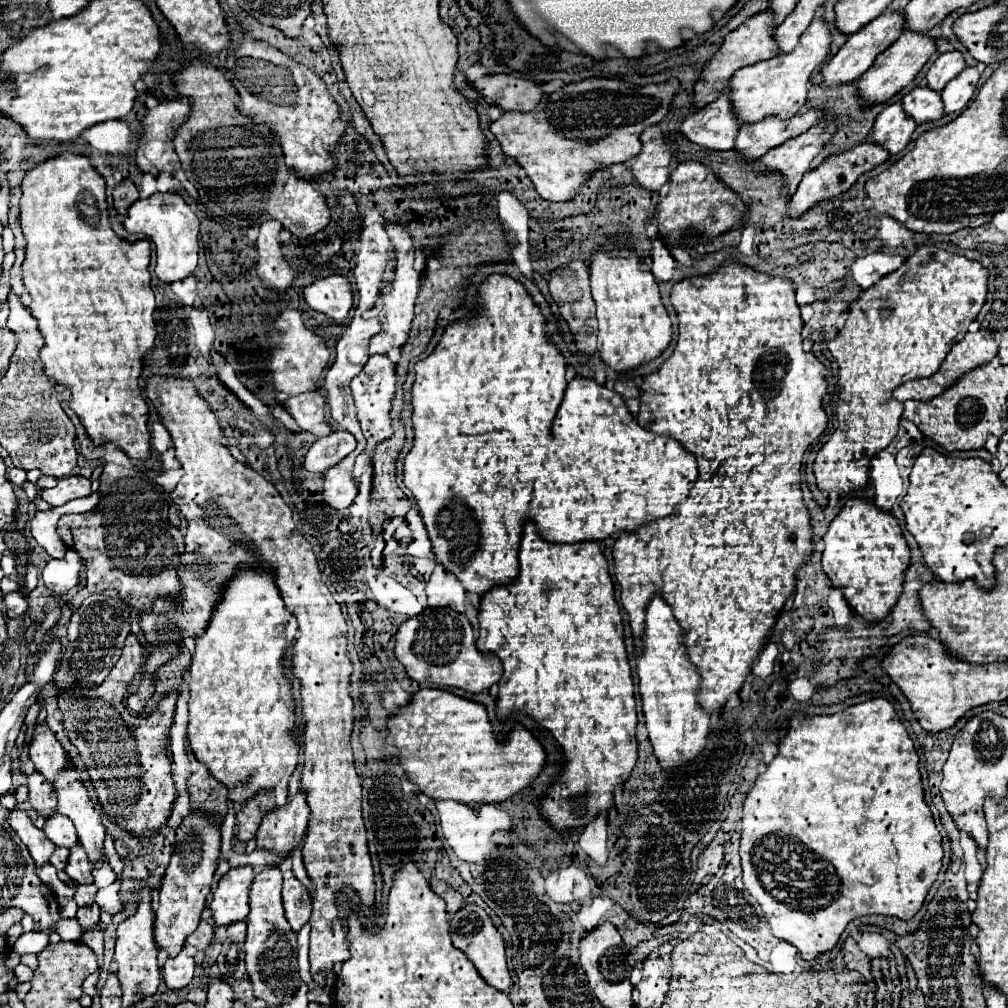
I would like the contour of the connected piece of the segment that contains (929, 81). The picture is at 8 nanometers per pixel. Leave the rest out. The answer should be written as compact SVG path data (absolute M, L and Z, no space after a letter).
M950 51L950 53L940 55L926 71L926 87L940 93L950 79L954 79L958 73L964 71L964 67L966 67L966 63L964 63L962 53Z

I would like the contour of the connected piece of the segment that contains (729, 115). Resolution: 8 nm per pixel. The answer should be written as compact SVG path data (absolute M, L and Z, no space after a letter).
M724 91L720 99L706 105L692 117L686 117L678 129L678 133L684 135L688 141L712 151L732 149L738 131L740 123L730 105L728 91Z

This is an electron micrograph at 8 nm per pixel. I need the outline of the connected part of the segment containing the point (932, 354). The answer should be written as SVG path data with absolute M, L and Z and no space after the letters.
M924 245L924 247L918 247L916 253L914 253L912 257L908 257L906 263L904 263L898 271L894 271L894 273L882 277L876 285L872 285L872 289L864 291L864 293L860 295L860 299L856 299L856 301L850 305L850 315L848 315L848 319L846 319L844 329L840 329L838 335L836 335L832 341L828 341L828 351L832 353L832 357L836 359L836 363L838 363L838 367L840 367L840 369L838 369L838 399L836 399L838 429L832 433L830 441L818 451L816 461L814 461L816 485L818 485L820 491L852 493L852 491L860 491L860 489L866 487L868 477L870 477L870 475L868 475L868 473L870 473L870 467L868 467L868 465L870 465L870 461L876 457L876 453L882 451L882 449L886 449L886 447L890 445L890 441L896 437L898 425L900 425L900 415L902 415L902 411L904 411L904 405L902 405L902 403L890 403L892 391L894 391L898 385L906 383L906 381L920 379L920 377L930 377L930 375L934 375L934 373L938 371L938 367L942 365L942 361L944 361L944 357L948 355L948 351L952 349L952 345L956 345L958 341L964 339L964 335L966 335L966 331L968 331L968 325L978 317L978 313L980 313L980 309L982 309L984 301L986 301L986 283L988 283L988 271L986 271L978 261L970 261L970 259L960 257L960 255L956 255L956 253L942 251L942 249L938 249L938 247L934 247L934 245Z

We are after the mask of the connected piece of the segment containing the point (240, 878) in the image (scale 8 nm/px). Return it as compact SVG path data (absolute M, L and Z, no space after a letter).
M252 867L230 869L218 883L218 889L208 905L214 925L232 925L244 921L248 913L248 891L254 881Z

